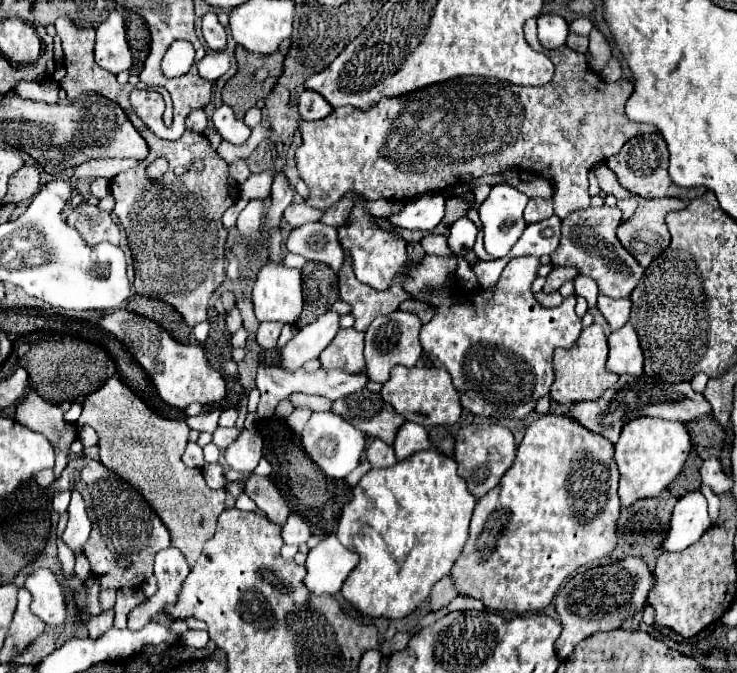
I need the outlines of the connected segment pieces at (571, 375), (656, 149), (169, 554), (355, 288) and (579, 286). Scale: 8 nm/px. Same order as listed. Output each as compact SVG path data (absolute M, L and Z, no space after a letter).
M591 324L589 328L583 328L579 340L563 350L557 348L553 354L553 368L555 368L555 382L551 386L549 396L559 404L575 404L581 400L595 400L599 398L607 388L611 388L619 376L605 370L607 360L607 336L599 324Z
M645 134L639 138L631 138L625 148L621 148L621 152L617 156L611 156L605 162L619 178L619 184L633 192L639 194L643 198L665 198L665 196L675 196L679 200L693 200L703 196L707 190L705 188L681 188L677 184L671 182L669 174L667 174L667 166L669 166L669 152L667 152L667 144L661 138L661 134Z
M169 546L167 550L161 550L155 558L155 578L159 580L159 590L155 592L155 596L147 598L143 604L129 612L127 628L141 630L149 622L149 618L163 614L167 606L175 604L189 572L191 568L177 548Z
M345 258L343 268L339 270L339 290L341 290L341 300L351 306L351 314L355 316L355 328L365 332L367 326L375 320L375 316L381 314L391 314L399 308L401 302L413 298L405 288L407 276L399 274L391 282L391 288L379 292L355 278L351 272L351 260Z
M580 275L580 278L575 280L574 286L575 294L583 296L585 300L587 300L589 308L595 308L595 306L597 306L597 296L599 296L599 292L597 292L597 284L595 284L595 280Z

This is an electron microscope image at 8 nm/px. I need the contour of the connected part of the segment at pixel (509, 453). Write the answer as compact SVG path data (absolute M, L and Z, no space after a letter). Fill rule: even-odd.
M469 424L461 428L455 438L455 460L459 464L459 476L465 478L469 492L477 498L485 496L499 484L503 474L511 468L515 454L517 446L511 430L499 424Z

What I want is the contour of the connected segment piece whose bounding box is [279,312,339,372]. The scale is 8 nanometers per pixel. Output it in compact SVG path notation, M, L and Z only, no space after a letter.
M327 312L319 316L313 324L299 330L299 334L287 342L281 350L279 368L287 372L299 370L307 360L319 358L319 354L331 344L339 330L339 314Z

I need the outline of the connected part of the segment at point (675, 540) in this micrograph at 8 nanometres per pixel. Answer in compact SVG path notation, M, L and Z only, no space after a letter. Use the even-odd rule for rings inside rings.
M699 490L687 492L673 508L671 528L663 548L667 552L679 552L697 542L709 526L705 496Z

